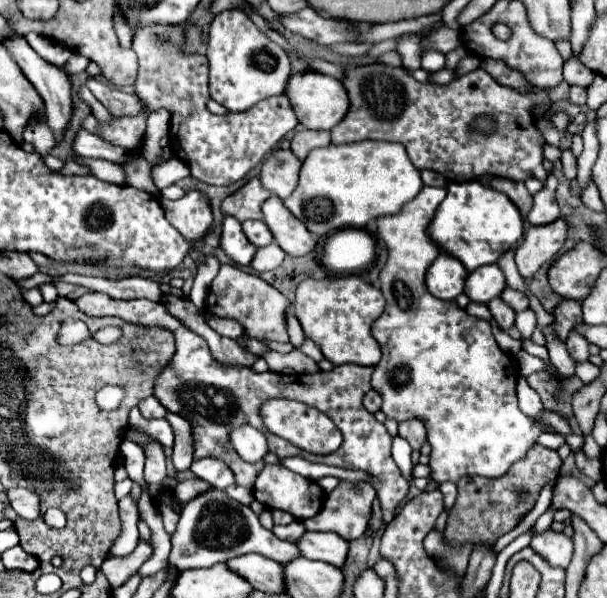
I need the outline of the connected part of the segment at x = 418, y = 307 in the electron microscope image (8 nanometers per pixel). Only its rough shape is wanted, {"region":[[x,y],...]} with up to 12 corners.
{"region":[[447,189],[377,219],[371,385],[421,419],[437,483],[501,477],[543,433],[491,325],[429,295]]}

